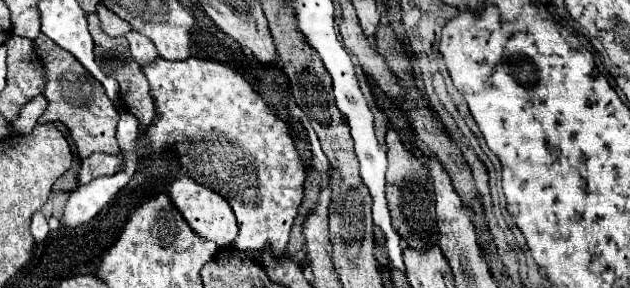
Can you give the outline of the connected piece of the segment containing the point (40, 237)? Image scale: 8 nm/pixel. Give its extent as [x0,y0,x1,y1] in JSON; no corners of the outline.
[31,212,49,242]

